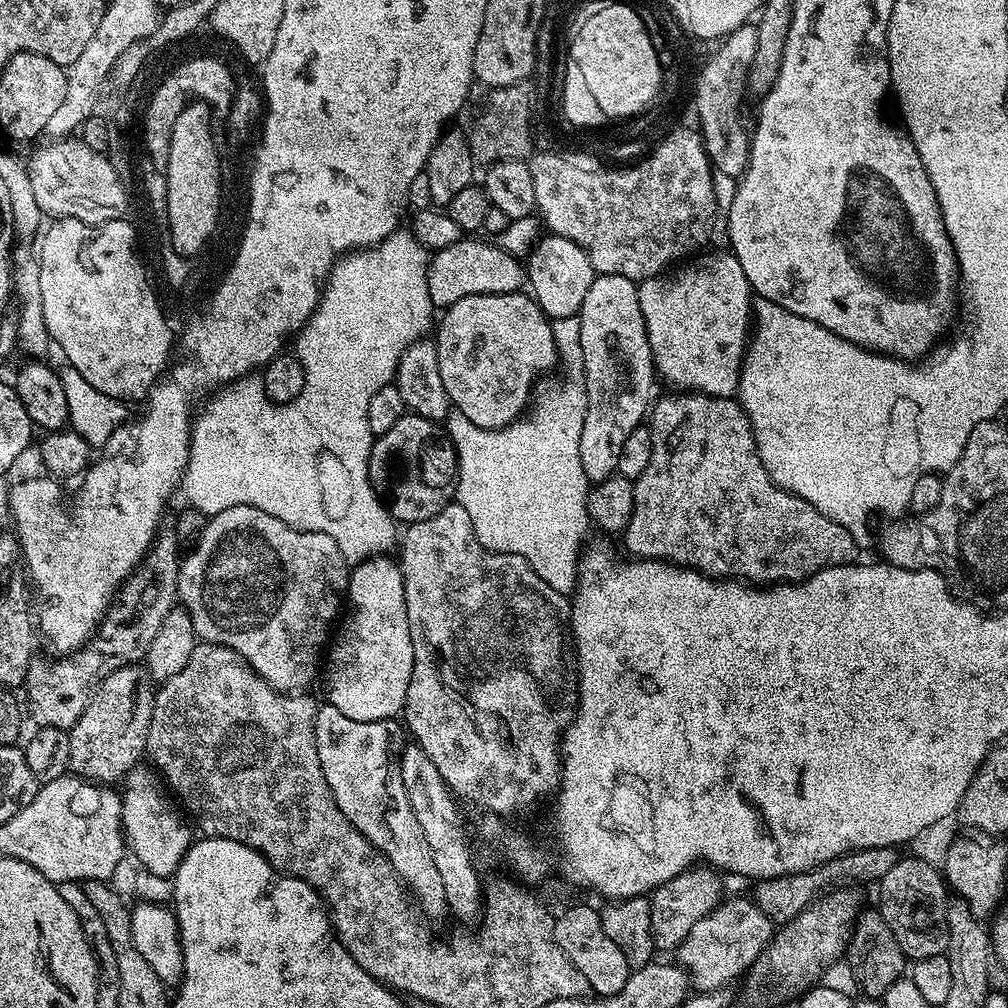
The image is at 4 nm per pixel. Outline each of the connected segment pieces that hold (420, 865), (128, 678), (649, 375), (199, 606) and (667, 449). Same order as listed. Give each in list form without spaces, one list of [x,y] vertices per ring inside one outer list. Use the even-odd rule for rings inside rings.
[[[321,703],[316,710],[318,762],[334,794],[334,802],[338,802],[338,810],[388,858],[415,907],[425,917],[440,920],[449,915],[446,886],[442,886],[442,874],[438,874],[430,842],[426,842],[414,806],[410,806],[410,798],[406,798],[400,769],[401,725],[396,723],[395,719],[354,722],[354,718],[346,718],[333,704]]]
[[[127,664],[114,670],[96,687],[82,718],[68,732],[69,769],[84,780],[105,786],[123,781],[128,771],[145,759],[155,701],[156,688],[147,667]]]
[[[618,274],[597,275],[578,315],[582,330],[584,389],[588,403],[586,422],[582,422],[582,438],[578,442],[578,454],[582,457],[582,470],[586,470],[589,481],[599,482],[616,472],[618,454],[627,436],[645,423],[646,413],[654,400],[652,387],[658,384],[658,377],[646,334],[646,322],[642,318],[642,306],[638,306],[637,281],[622,278]]]
[[[230,506],[230,510],[222,510],[218,515],[211,517],[200,540],[191,549],[192,552],[180,561],[180,573],[178,574],[178,586],[176,594],[179,603],[190,614],[190,622],[194,624],[197,637],[205,644],[221,644],[230,650],[234,650],[247,664],[254,669],[274,690],[289,694],[299,693],[316,676],[316,671],[322,668],[322,649],[329,643],[328,627],[332,619],[339,617],[342,612],[342,601],[348,590],[349,565],[344,559],[342,550],[338,550],[334,538],[327,534],[317,532],[300,532],[296,528],[286,526],[274,514],[266,514],[266,510],[258,510],[254,506]]]
[[[691,390],[681,391],[680,396],[664,396],[655,401],[650,408],[650,427],[652,429],[652,449],[650,450],[650,463],[646,470],[632,485],[632,513],[630,522],[622,533],[624,548],[629,557],[642,560],[666,560],[669,564],[678,564],[686,568],[694,568],[706,576],[713,578],[735,578],[741,582],[747,582],[752,586],[771,586],[773,584],[798,584],[802,580],[808,580],[814,574],[818,574],[827,568],[851,564],[857,559],[857,537],[851,536],[838,522],[826,518],[810,502],[802,497],[779,488],[770,478],[770,474],[762,466],[762,458],[756,449],[752,427],[748,421],[748,415],[740,407],[735,399],[726,396],[706,396],[702,392]]]

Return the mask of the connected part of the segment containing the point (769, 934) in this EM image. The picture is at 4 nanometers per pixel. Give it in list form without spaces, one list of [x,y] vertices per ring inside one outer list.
[[[747,895],[744,896],[736,896],[733,900],[725,899],[710,914],[706,914],[706,918],[699,920],[690,929],[690,934],[686,934],[686,938],[680,943],[678,963],[687,972],[693,989],[701,992],[714,992],[728,986],[724,984],[738,979],[740,975],[741,979],[751,969],[753,962],[767,948],[769,941],[772,940],[774,935],[774,921],[766,914],[762,914],[762,910],[756,905],[755,900],[749,898]]]

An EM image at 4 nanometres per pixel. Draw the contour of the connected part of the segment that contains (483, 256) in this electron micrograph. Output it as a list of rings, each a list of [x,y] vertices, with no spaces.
[[[466,236],[442,250],[435,251],[429,259],[427,286],[433,305],[445,308],[459,298],[474,294],[502,294],[519,291],[526,280],[526,270],[519,257],[511,255],[494,242]]]

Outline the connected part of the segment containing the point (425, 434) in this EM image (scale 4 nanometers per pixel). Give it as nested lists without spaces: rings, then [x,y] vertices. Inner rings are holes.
[[[406,414],[375,437],[368,459],[372,488],[393,520],[407,526],[438,514],[456,495],[457,454],[445,429],[435,420]]]

